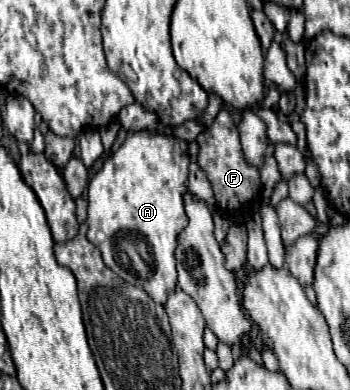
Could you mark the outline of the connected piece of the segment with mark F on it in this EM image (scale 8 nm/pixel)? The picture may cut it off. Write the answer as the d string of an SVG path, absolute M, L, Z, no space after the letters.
M226 109L220 111L214 123L198 135L198 145L200 145L200 151L198 151L196 163L206 173L212 185L216 207L218 209L248 207L248 203L252 201L252 195L260 195L260 173L258 173L258 167L246 161L242 153L238 129Z

